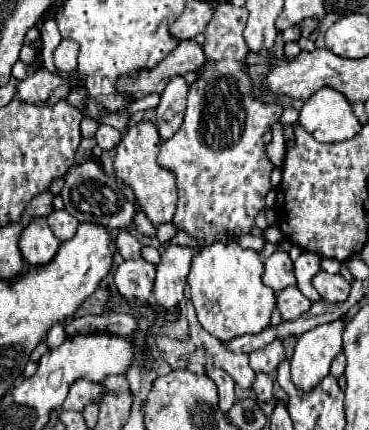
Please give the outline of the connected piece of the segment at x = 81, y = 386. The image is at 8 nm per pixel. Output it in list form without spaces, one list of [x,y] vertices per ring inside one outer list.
[[[78,380],[74,384],[70,384],[70,390],[68,390],[68,396],[62,404],[62,410],[76,410],[76,412],[82,412],[84,406],[94,400],[98,402],[100,400],[100,394],[102,394],[102,386],[100,384],[92,384],[92,382],[86,382],[86,380]]]

